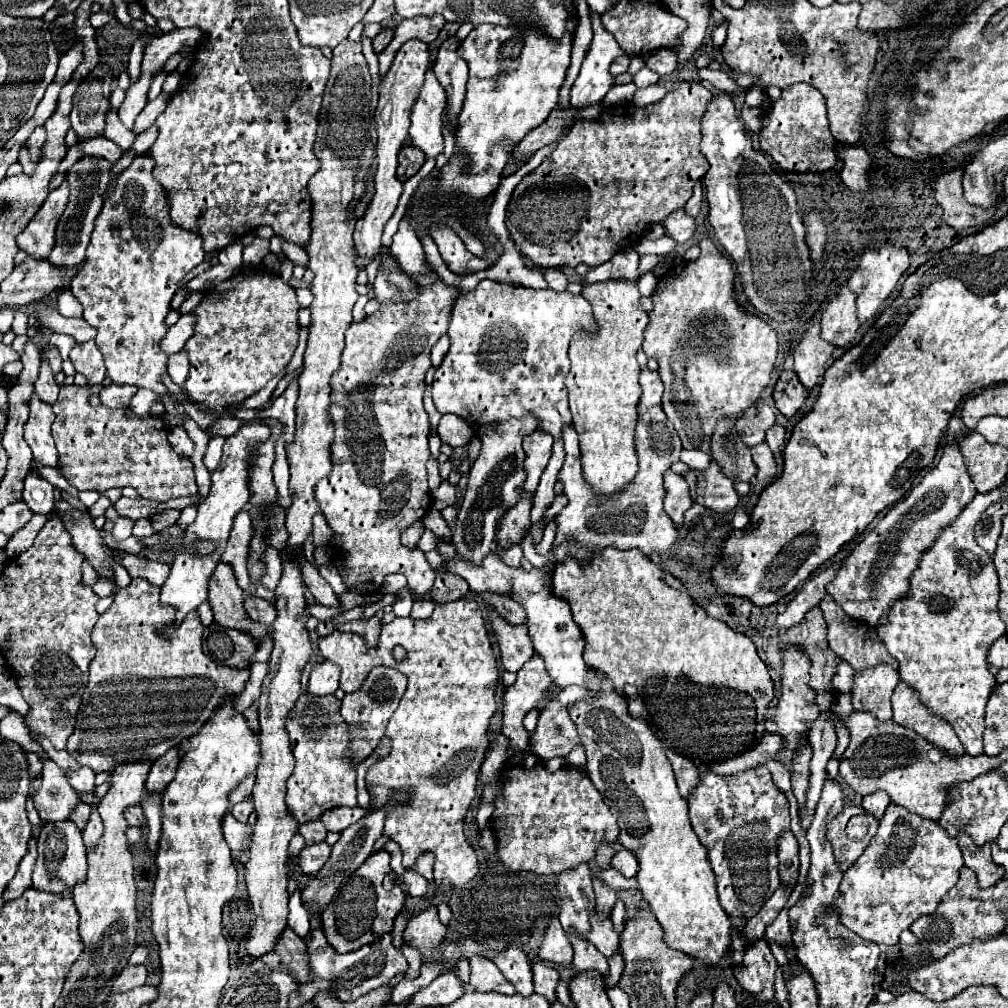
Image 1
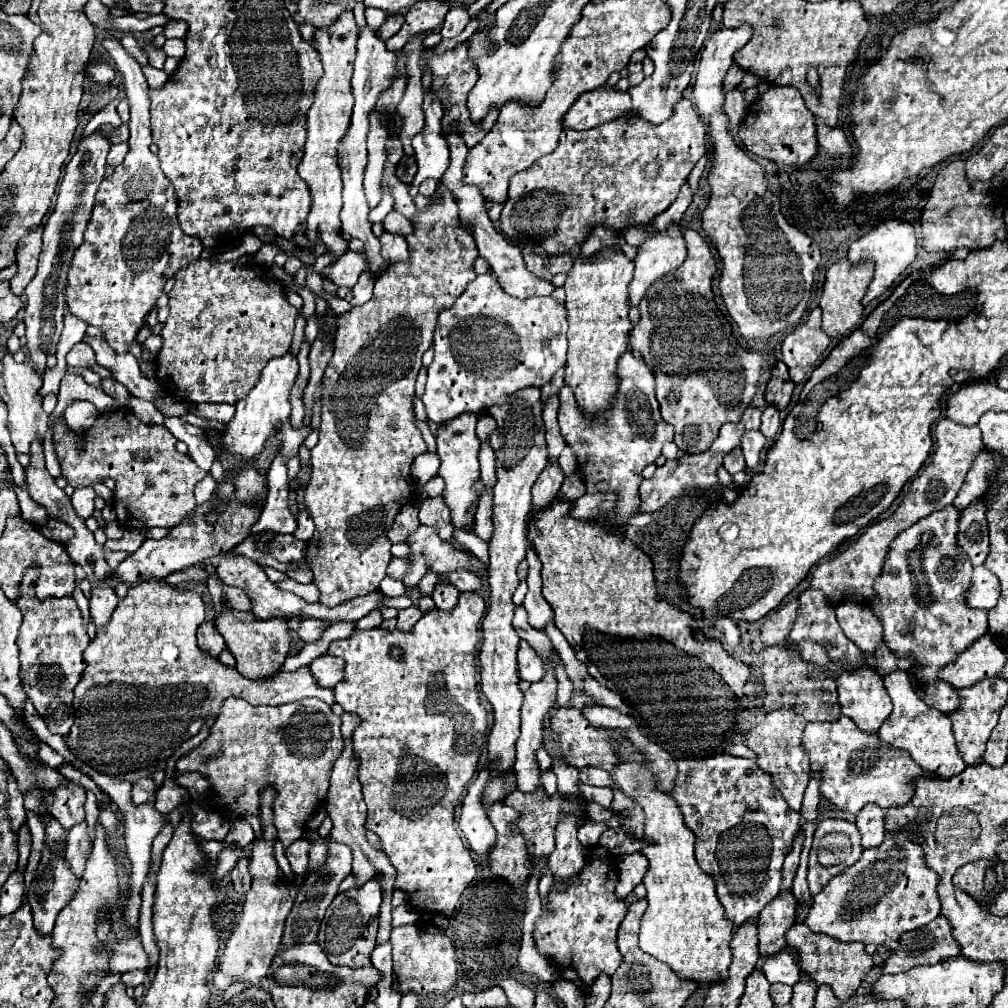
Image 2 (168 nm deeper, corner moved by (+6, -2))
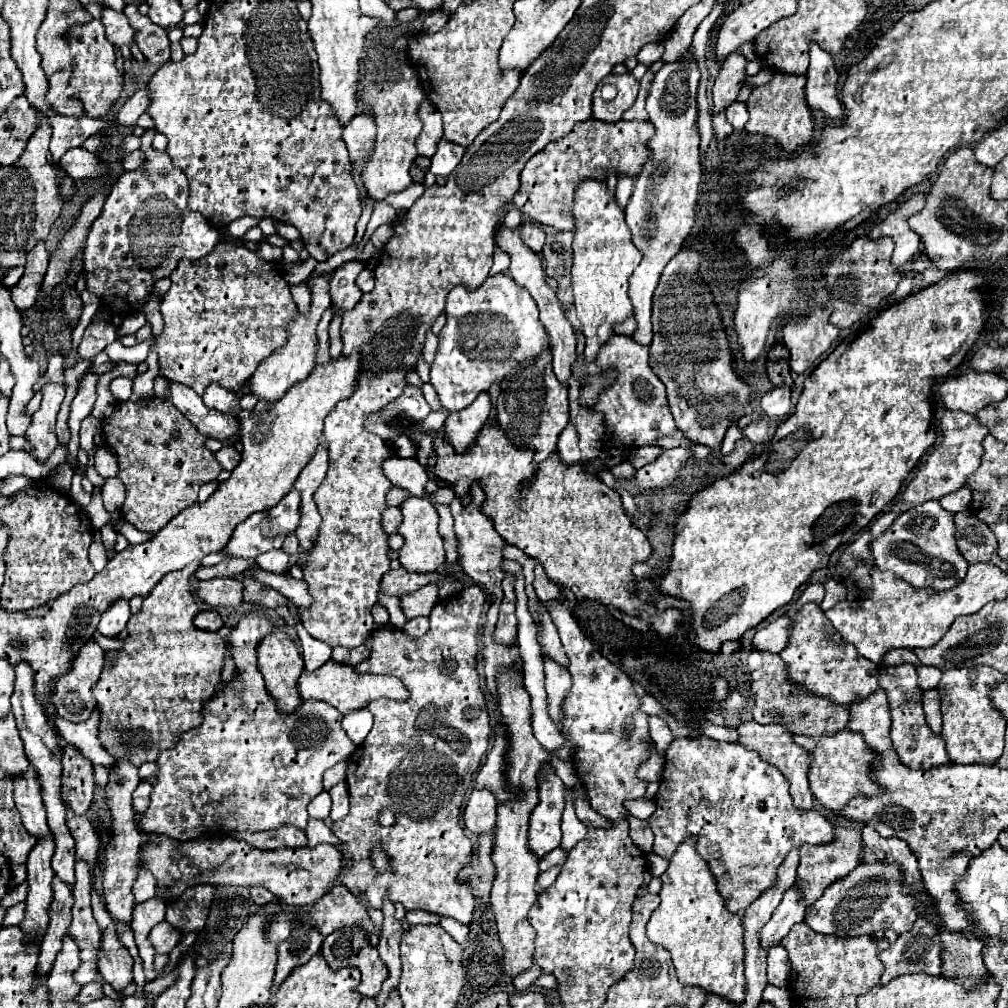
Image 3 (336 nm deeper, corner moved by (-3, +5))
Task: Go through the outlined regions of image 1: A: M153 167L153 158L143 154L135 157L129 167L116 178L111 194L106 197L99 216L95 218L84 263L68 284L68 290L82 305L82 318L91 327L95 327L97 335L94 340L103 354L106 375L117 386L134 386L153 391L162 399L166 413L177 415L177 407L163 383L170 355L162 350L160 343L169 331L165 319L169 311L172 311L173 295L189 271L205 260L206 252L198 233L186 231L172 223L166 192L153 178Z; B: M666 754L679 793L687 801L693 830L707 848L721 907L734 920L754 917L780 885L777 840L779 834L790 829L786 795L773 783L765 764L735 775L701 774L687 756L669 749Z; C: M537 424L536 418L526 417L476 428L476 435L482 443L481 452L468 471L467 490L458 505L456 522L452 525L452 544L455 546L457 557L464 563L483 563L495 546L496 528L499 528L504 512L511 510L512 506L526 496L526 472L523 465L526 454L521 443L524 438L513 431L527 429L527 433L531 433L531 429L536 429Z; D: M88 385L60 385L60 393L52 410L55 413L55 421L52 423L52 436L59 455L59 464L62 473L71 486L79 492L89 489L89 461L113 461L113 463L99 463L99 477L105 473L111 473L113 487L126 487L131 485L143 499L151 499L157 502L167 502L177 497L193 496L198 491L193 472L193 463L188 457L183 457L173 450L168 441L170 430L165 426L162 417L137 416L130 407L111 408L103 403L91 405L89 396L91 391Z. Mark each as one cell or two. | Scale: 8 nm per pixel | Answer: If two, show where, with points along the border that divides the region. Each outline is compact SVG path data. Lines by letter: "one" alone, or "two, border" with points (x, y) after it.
A: one
B: two, border (700, 773), (698, 784), (687, 795), (686, 800)
C: one
D: one

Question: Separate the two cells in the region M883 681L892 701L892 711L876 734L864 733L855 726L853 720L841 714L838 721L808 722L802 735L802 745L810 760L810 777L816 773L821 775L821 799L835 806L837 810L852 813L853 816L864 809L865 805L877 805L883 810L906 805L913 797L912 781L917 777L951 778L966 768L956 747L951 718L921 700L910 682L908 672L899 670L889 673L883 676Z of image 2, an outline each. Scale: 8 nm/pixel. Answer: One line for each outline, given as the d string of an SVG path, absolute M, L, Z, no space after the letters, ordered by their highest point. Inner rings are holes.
M899 670L883 676L885 690L892 701L892 711L876 733L885 746L891 746L909 753L915 764L923 771L936 778L951 778L959 775L966 768L957 750L952 733L951 718L948 714L938 712L914 690L908 672Z
M841 714L838 721L833 722L808 722L802 735L802 745L804 745L810 760L810 777L816 773L821 775L821 799L835 806L837 810L846 811L856 816L865 805L877 805L886 810L893 806L903 806L912 799L913 787L912 781L917 777L931 777L921 767L915 764L909 753L900 751L891 746L885 746L877 734L864 733L853 720Z

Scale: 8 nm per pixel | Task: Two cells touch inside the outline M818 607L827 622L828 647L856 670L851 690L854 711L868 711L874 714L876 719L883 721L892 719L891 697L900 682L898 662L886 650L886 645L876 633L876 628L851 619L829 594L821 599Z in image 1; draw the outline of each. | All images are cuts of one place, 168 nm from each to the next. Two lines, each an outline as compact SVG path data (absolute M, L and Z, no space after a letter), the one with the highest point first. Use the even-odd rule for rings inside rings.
M829 594L821 599L818 607L820 607L823 617L825 617L824 620L827 622L828 647L835 651L835 654L838 655L840 659L847 661L855 670L873 668L873 666L882 664L889 664L895 668L895 670L898 670L898 662L896 662L893 655L886 650L886 645L876 633L876 628L867 625L867 623L851 619L851 617L846 615L845 611L843 611L843 608L841 608L838 603L835 603Z
M889 664L856 670L851 690L854 711L868 711L870 714L874 714L876 719L883 721L892 719L891 697L899 682L900 676L898 670L895 670L895 668L891 667Z

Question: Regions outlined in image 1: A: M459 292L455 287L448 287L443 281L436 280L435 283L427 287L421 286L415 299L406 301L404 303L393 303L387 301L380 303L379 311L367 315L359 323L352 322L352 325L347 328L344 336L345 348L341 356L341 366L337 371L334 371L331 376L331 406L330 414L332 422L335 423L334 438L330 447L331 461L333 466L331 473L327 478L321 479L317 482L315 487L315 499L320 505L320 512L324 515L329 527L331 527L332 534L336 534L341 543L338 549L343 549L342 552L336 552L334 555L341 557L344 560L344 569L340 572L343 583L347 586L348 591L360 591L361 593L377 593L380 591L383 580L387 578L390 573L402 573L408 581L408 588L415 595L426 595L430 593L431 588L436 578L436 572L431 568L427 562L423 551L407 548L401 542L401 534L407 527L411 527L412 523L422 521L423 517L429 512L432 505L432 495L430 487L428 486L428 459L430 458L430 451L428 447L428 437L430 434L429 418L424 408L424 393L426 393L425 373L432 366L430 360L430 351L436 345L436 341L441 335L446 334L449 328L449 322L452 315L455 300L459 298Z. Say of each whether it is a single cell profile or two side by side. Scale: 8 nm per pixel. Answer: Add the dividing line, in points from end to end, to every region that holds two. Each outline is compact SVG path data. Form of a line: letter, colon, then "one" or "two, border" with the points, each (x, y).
A: one

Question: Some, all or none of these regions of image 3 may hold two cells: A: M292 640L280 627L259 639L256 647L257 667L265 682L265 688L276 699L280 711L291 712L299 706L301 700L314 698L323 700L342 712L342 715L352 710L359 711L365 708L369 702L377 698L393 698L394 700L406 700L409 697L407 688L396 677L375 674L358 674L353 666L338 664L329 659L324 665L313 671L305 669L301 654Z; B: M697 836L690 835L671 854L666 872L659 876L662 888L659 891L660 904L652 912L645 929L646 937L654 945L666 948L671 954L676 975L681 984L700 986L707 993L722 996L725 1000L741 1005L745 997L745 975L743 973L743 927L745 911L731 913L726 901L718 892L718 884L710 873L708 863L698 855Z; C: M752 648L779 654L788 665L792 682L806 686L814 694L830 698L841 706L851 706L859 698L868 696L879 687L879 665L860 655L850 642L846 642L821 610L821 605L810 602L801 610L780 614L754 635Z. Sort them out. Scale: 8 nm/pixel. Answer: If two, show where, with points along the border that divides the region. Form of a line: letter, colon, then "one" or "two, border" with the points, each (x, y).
A: two, border (304, 668), (298, 674), (296, 680), (297, 693), (301, 699)
B: one
C: two, border (793, 614), (789, 638), (780, 654)

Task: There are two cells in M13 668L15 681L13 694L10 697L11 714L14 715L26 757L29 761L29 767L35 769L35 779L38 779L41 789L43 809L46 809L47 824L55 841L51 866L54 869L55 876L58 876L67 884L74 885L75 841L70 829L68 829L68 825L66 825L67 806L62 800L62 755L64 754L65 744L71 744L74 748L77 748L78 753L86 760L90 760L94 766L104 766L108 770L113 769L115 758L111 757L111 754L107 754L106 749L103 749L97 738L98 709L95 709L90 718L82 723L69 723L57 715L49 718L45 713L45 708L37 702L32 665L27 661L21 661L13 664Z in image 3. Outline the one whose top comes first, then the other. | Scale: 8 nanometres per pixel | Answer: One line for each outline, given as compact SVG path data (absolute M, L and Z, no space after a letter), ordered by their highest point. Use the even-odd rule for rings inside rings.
M27 661L13 664L15 681L13 694L10 697L11 714L14 715L15 722L29 767L35 769L35 779L38 779L43 801L43 809L46 809L47 824L53 834L55 841L54 854L51 859L51 866L55 876L62 879L67 884L74 885L75 881L75 841L66 825L67 806L62 800L62 755L65 744L59 737L57 729L51 718L47 717L45 708L37 702L35 694L34 672L32 665Z
M95 709L90 718L82 723L69 723L57 715L53 715L51 720L64 744L71 744L77 748L78 753L86 760L90 760L94 766L99 765L108 770L113 769L115 758L111 757L111 754L107 754L106 749L103 749L97 738L98 709Z

